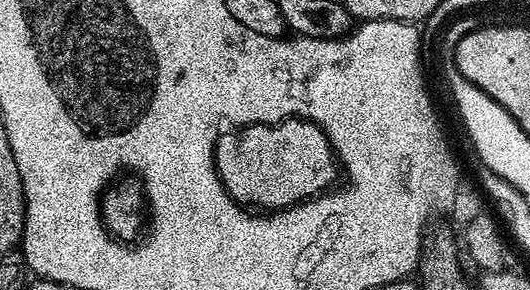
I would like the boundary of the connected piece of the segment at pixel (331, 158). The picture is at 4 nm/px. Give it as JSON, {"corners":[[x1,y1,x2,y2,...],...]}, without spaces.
{"corners":[[290,118,288,121,279,121,268,125,246,125,238,128,233,133,222,132,217,138,217,174,221,177,221,182,225,184,225,190,237,200,243,207,252,207,257,211,276,211,278,209,289,209,292,205,300,205,309,198,318,196,334,184,337,173,339,177,339,162,336,153,333,152,333,145,329,142,328,135,320,127,311,121,304,121,301,118]]}

